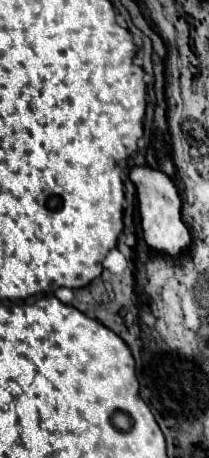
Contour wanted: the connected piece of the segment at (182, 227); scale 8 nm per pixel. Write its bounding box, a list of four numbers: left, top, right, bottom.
[130,166,190,256]

